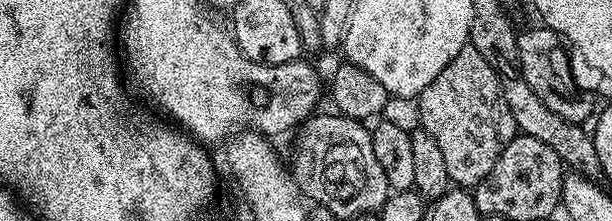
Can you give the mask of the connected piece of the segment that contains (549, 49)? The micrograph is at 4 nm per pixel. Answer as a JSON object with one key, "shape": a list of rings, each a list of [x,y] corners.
{"shape":[[[545,26],[537,27],[530,28],[527,32],[518,32],[518,65],[524,74],[524,82],[532,86],[536,98],[540,98],[548,110],[560,114],[560,118],[568,122],[585,125],[595,115],[596,107],[592,101],[582,97],[582,92],[574,81],[574,72],[570,69],[571,53],[557,32]]]}

